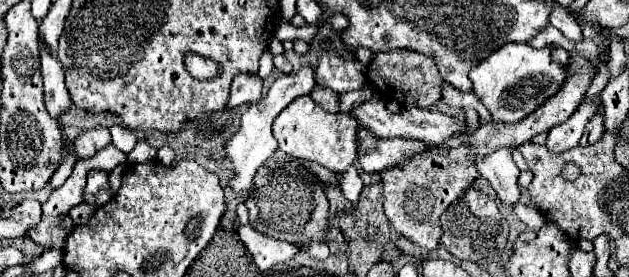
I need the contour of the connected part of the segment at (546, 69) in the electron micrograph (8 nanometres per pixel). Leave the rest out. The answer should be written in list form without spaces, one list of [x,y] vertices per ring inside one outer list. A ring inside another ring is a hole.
[[[507,44],[475,66],[471,80],[473,92],[489,108],[495,122],[519,122],[561,90],[567,80],[567,66],[553,60],[549,48],[537,50],[529,44]]]

